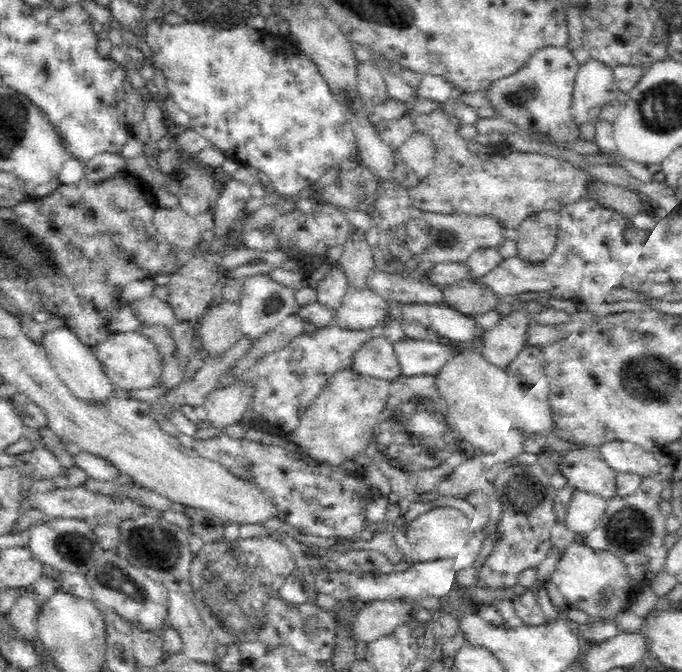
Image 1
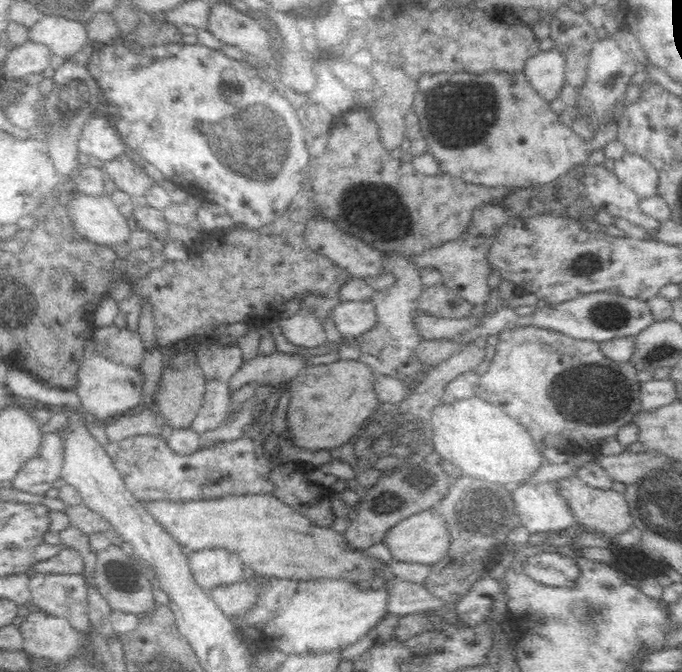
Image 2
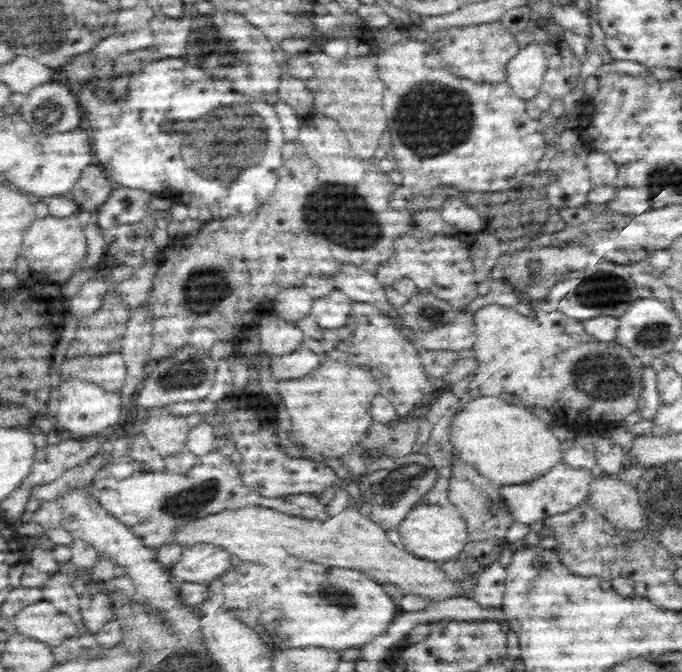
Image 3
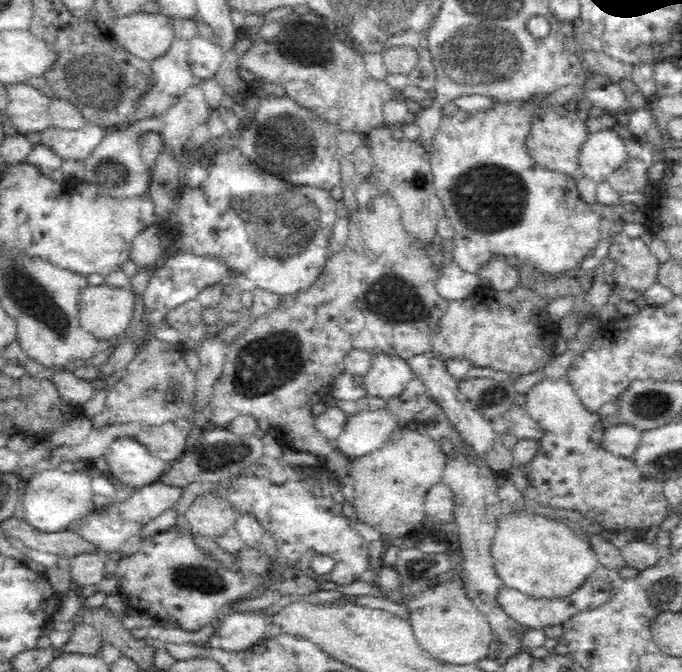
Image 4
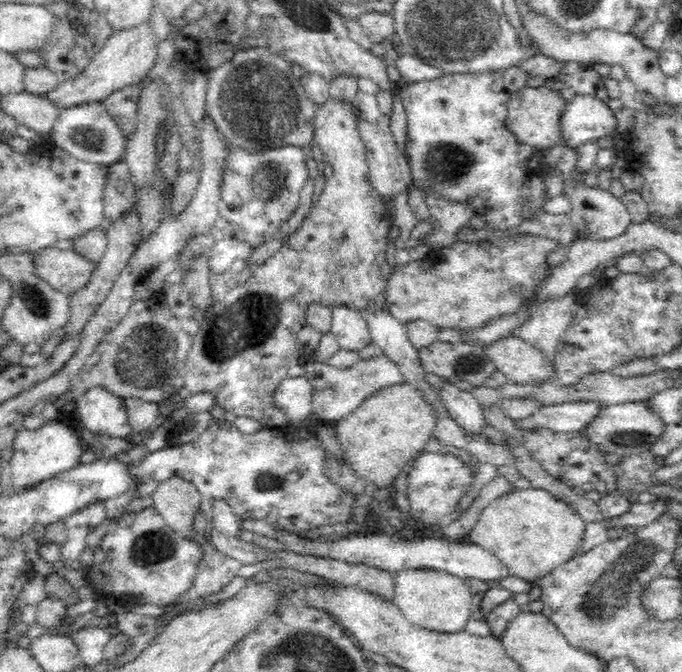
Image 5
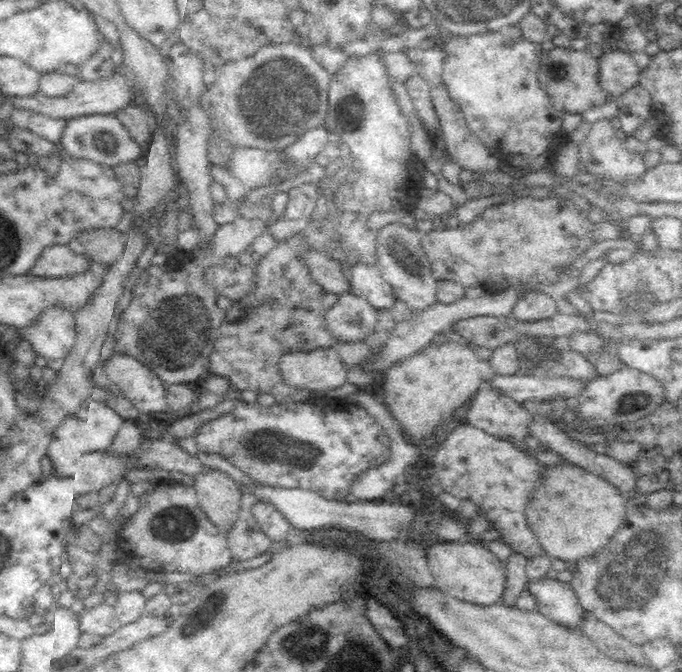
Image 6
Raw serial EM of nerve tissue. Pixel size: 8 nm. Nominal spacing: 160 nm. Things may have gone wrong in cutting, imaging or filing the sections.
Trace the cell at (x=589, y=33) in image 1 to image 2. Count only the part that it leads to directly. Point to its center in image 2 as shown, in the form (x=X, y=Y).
(x=574, y=37)

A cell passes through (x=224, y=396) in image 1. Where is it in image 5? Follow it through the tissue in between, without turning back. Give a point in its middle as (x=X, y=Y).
(x=338, y=392)

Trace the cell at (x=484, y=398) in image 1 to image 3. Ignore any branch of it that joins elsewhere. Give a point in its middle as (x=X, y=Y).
(x=508, y=443)

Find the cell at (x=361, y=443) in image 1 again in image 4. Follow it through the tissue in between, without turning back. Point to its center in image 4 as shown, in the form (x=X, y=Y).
(x=389, y=486)

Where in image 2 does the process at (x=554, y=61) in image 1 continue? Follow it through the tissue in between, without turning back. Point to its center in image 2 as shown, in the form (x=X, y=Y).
(x=490, y=129)

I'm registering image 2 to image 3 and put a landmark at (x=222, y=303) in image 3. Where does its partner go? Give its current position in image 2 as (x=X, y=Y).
(x=245, y=305)

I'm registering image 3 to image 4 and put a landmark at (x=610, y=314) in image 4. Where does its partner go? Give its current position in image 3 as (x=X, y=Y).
(x=542, y=224)

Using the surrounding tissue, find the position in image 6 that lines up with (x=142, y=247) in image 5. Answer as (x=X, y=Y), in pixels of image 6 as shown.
(x=158, y=225)

